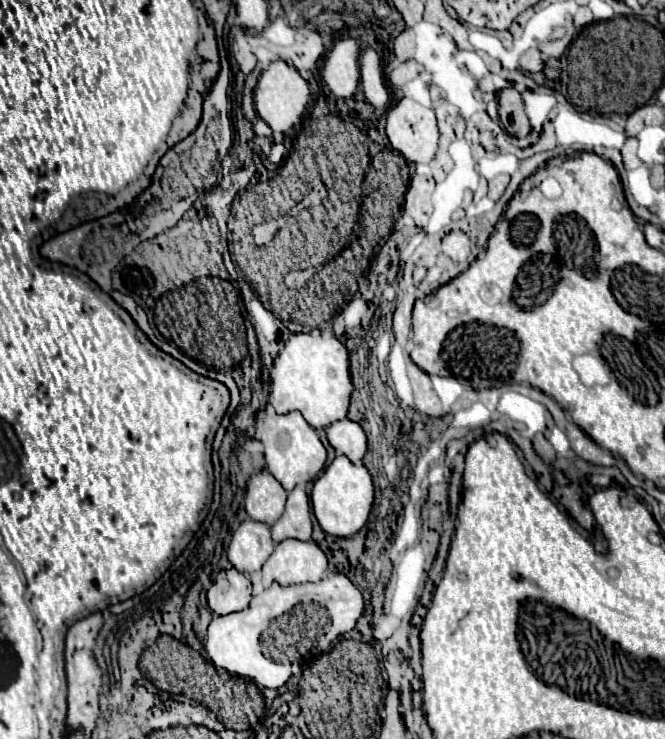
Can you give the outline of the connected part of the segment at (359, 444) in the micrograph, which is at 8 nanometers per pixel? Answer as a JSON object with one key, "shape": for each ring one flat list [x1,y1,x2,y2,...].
{"shape":[[343,419,343,421,331,423,325,431,329,431,327,439,337,453,343,453,351,461,355,461,355,465,361,463,367,451,367,437,359,423,351,419]]}

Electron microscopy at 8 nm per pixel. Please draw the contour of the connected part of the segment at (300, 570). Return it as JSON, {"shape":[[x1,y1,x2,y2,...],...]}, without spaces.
{"shape":[[283,539,263,565,265,587,271,581,295,585,303,581,321,581,327,571,327,557,315,541]]}

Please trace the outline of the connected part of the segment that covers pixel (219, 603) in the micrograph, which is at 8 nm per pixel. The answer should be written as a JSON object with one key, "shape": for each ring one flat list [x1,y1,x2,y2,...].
{"shape":[[233,567,227,571,219,571,211,589,207,591,207,599,211,611,219,615,245,609,247,601,251,599,251,581,245,573]]}

